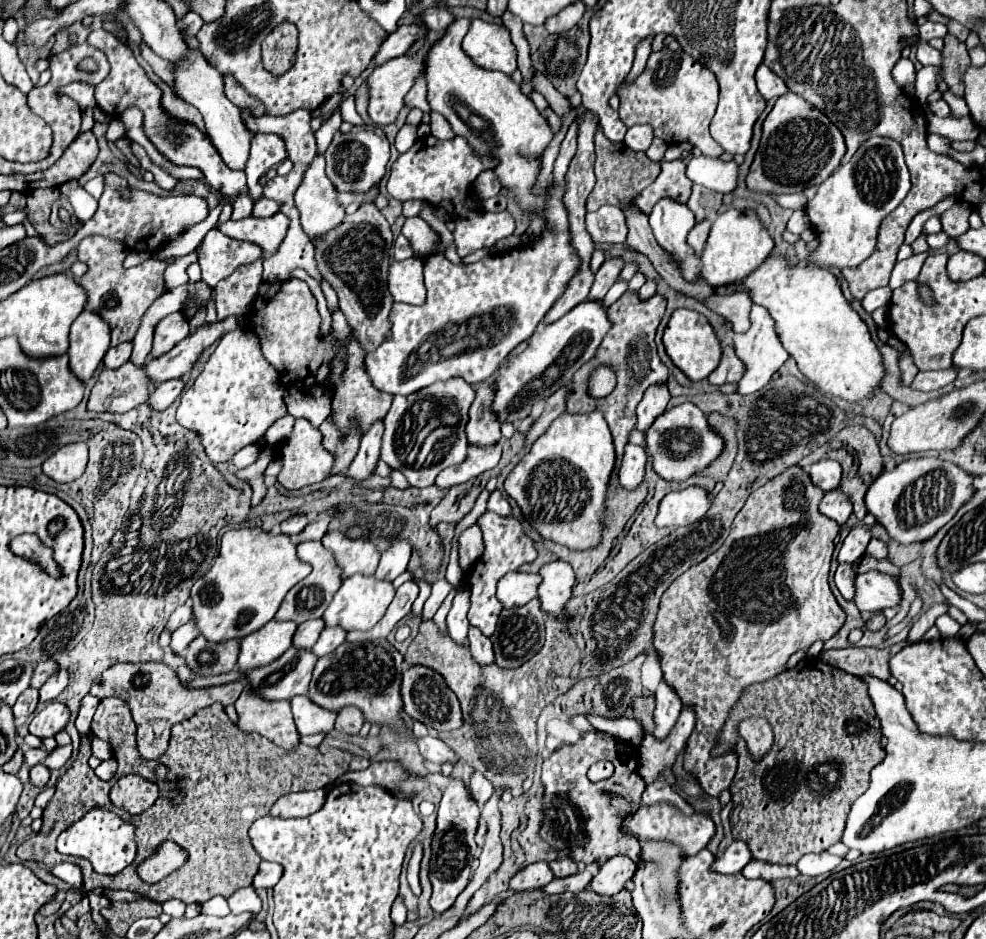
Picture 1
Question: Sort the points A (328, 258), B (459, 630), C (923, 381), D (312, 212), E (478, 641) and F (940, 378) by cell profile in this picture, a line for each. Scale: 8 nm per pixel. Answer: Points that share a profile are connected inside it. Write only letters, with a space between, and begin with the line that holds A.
A
B
C F
D
E

